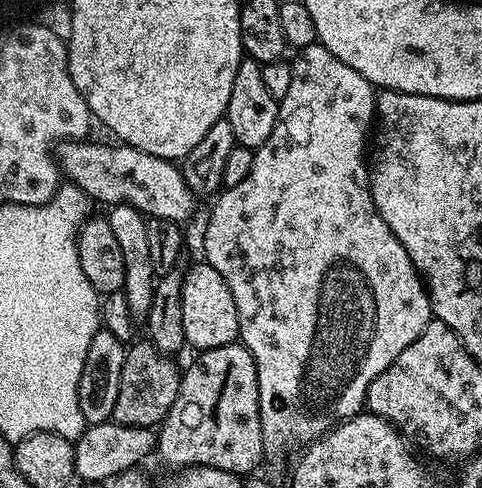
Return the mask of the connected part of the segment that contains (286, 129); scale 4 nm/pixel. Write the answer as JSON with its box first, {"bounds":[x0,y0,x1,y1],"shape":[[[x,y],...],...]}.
{"bounds":[203,44,433,459],"shape":[[[313,44],[299,47],[297,58],[291,59],[292,79],[290,89],[280,102],[278,120],[274,124],[274,132],[266,140],[266,144],[255,147],[254,164],[250,164],[250,176],[246,180],[219,191],[216,203],[208,214],[208,227],[204,230],[203,257],[218,272],[222,272],[222,280],[230,288],[234,296],[234,304],[238,308],[238,324],[240,325],[239,341],[254,356],[256,371],[258,372],[258,400],[260,401],[260,423],[262,424],[262,440],[264,452],[269,459],[280,458],[287,450],[295,451],[303,448],[327,434],[333,426],[344,421],[345,418],[354,418],[365,409],[368,401],[370,384],[426,328],[426,324],[433,321],[432,301],[428,298],[426,283],[421,275],[416,273],[410,256],[406,256],[406,248],[390,232],[386,220],[378,212],[372,199],[370,185],[370,166],[364,163],[364,149],[368,146],[368,129],[373,129],[374,119],[377,117],[376,99],[377,87],[366,80],[350,64],[342,64],[334,52],[325,46]]]}

